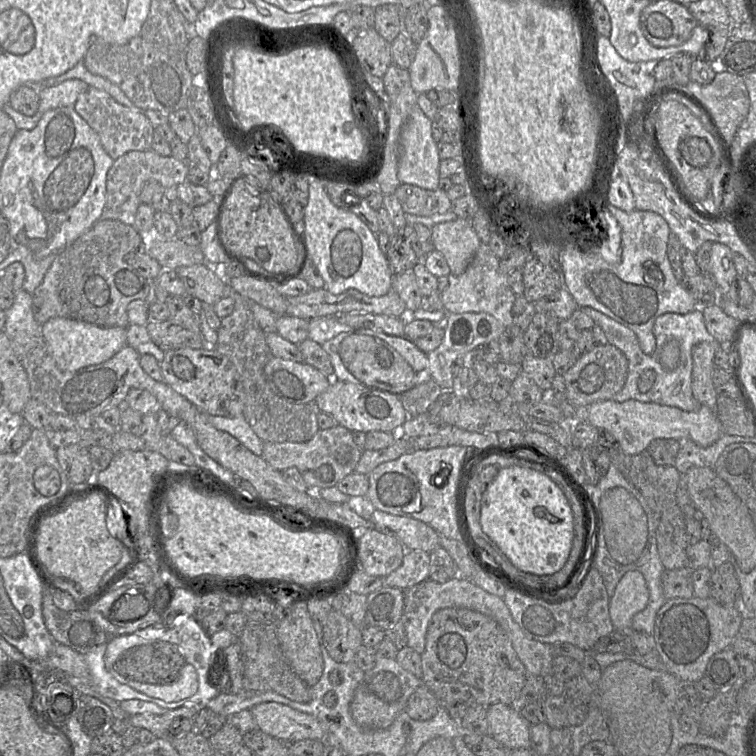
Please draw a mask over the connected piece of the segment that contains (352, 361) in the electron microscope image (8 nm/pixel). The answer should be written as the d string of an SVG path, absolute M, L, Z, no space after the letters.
M350 334L340 344L340 358L360 383L396 395L415 386L415 372L406 360L383 340L365 334Z

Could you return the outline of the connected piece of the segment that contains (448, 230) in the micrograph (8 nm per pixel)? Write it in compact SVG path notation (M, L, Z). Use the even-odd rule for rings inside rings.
M457 218L432 227L434 249L445 258L450 273L461 275L470 265L481 244L471 219Z

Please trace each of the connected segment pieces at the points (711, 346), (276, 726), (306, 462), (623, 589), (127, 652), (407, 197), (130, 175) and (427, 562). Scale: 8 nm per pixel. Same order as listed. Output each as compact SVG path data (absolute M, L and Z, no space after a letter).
M702 341L692 348L692 394L701 405L715 407L717 400L716 387L712 381L714 356L720 348L720 343Z
M263 702L250 709L256 729L291 744L303 740L326 740L321 722L312 715L276 702Z
M337 425L329 429L319 429L307 442L263 442L263 459L273 468L284 471L297 468L304 481L313 491L336 486L344 477L354 472L364 449L354 442L350 430Z
M639 571L626 572L609 600L609 614L615 631L630 631L633 617L645 609L649 589Z
M174 616L174 629L186 628L186 632L195 635L197 649L186 648L186 661L180 651L180 645L166 637L152 637L153 632L148 632L148 626L131 634L117 635L110 637L104 655L104 663L107 671L121 684L147 696L161 699L165 702L176 702L193 696L198 690L198 681L208 680L208 669L214 670L213 645L208 645L207 638L210 638L202 629L200 624L192 617L186 616L177 621Z
M400 184L394 195L406 214L431 216L443 214L452 209L452 203L442 189L426 190L415 185Z
M130 151L113 161L108 170L106 180L105 209L99 220L126 219L121 217L120 206L130 197L139 196L141 189L148 180L155 180L170 193L181 183L187 180L189 163L175 159L172 156L161 156L155 151Z
M407 550L401 565L384 578L384 586L403 591L429 578L432 564L430 552Z

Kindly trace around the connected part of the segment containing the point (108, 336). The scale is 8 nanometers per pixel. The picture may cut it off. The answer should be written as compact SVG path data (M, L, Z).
M60 317L51 318L42 325L42 337L57 367L63 371L76 371L105 362L127 345L124 327L101 327Z

